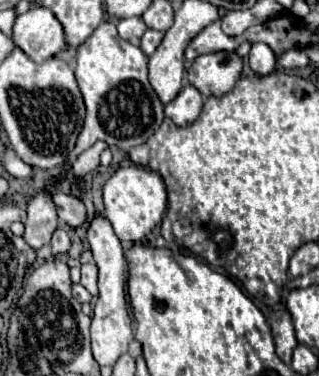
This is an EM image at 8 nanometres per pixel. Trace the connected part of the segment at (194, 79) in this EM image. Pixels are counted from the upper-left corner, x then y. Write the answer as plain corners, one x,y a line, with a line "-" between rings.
217,51
201,55
187,71
187,81
205,97
221,97
239,81
243,59
235,51

